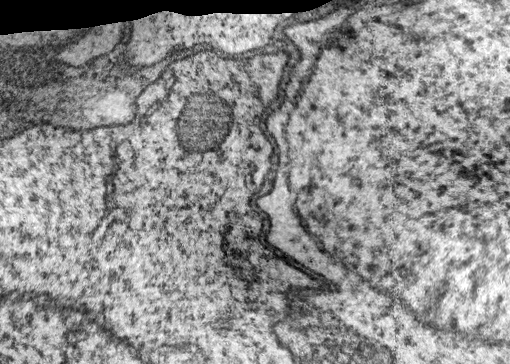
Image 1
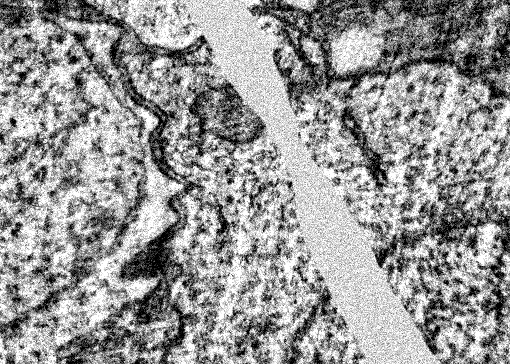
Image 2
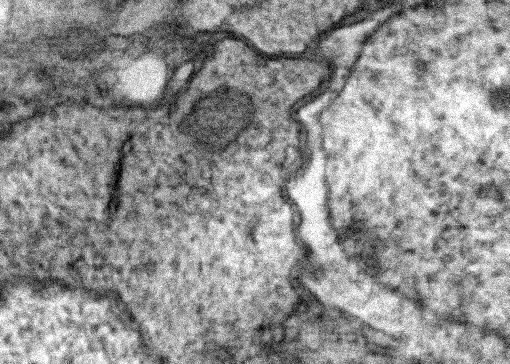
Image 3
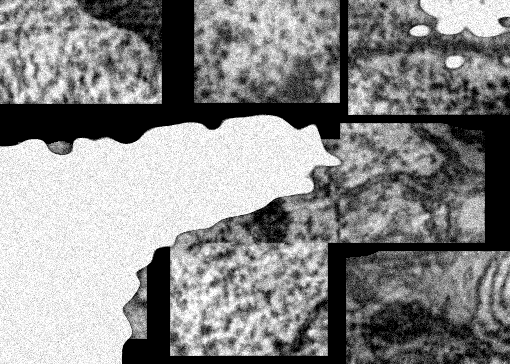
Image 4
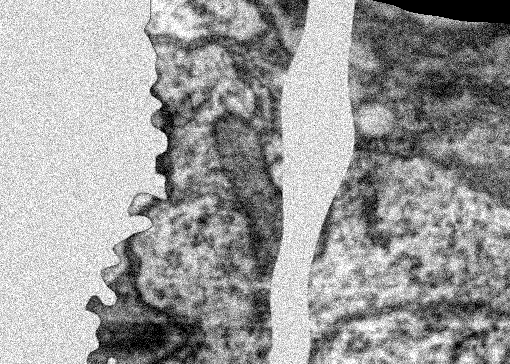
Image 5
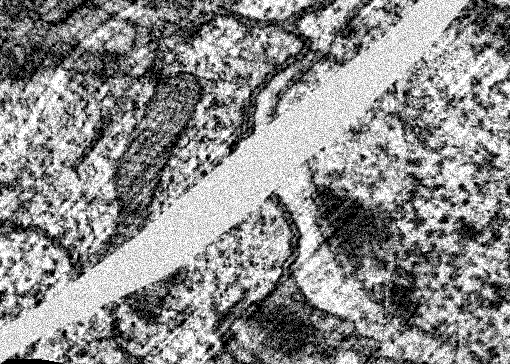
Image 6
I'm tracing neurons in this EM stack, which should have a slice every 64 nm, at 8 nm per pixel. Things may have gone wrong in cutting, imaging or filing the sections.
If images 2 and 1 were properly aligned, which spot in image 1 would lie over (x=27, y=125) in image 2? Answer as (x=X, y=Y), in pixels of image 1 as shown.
(x=402, y=120)

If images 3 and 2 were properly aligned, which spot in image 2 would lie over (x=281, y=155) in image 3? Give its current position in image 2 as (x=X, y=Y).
(x=186, y=158)

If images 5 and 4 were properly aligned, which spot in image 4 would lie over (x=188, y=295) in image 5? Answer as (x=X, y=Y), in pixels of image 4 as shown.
(x=194, y=303)

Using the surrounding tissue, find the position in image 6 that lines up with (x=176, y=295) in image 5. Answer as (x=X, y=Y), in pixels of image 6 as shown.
(x=243, y=289)

